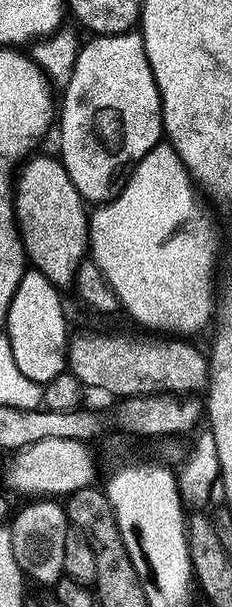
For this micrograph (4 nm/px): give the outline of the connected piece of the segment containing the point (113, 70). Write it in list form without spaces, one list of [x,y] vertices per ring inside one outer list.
[[[130,30],[121,35],[97,35],[89,40],[88,44],[85,42],[79,48],[73,76],[62,91],[64,103],[62,99],[58,107],[58,158],[63,163],[74,189],[78,189],[78,193],[89,204],[104,205],[119,195],[126,172],[135,168],[151,151],[156,150],[162,139],[164,118],[160,115],[160,91],[156,87],[144,52],[143,35]]]

